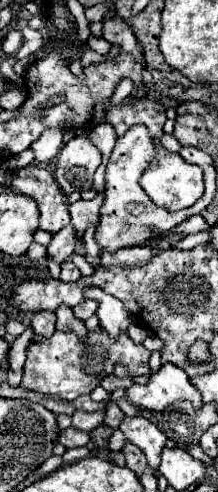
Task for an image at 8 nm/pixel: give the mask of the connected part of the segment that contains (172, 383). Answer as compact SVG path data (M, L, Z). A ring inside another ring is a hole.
M171 362L163 364L157 372L151 372L147 384L133 384L127 388L127 398L131 404L143 410L165 410L177 400L191 400L193 406L201 406L199 392L191 386L189 376L173 366Z

